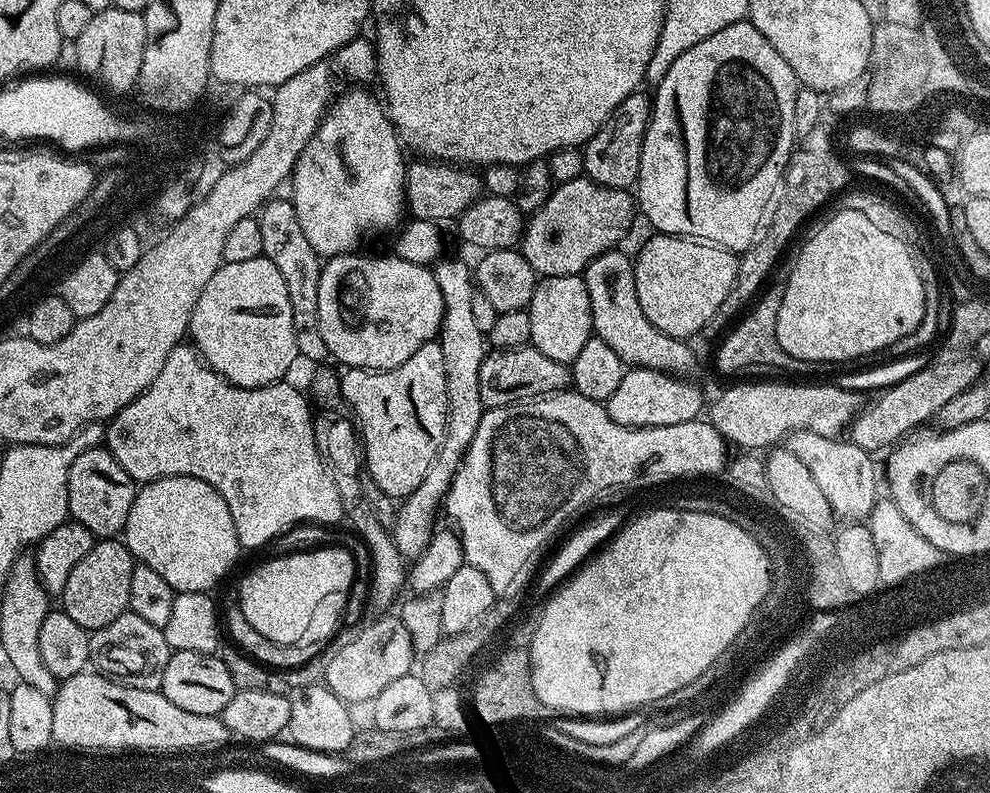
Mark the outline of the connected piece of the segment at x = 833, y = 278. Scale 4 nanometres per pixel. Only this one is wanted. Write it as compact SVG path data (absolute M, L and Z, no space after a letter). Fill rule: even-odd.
M844 212L844 216L836 216L836 220L823 222L819 227L820 229L801 246L800 253L797 254L796 261L793 262L792 269L788 272L788 280L783 281L782 306L778 306L776 315L778 346L782 346L782 350L786 350L786 354L799 360L809 360L812 365L822 362L839 365L840 360L856 360L859 356L877 354L884 347L896 342L898 338L910 334L922 322L925 308L923 282L922 278L918 276L918 270L915 269L916 256L913 249L900 248L900 244L896 244L896 240L892 240L892 236L884 236L884 232L876 232L876 228L872 228L872 224L868 224L868 220L864 220L864 216L856 216L856 212Z

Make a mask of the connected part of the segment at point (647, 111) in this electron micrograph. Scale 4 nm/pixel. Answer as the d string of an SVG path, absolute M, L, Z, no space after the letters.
M637 90L632 92L628 97L619 104L606 118L606 122L599 128L594 135L588 139L588 143L583 145L584 154L584 176L602 186L611 188L631 189L638 178L638 166L642 162L642 142L648 129L648 120L652 116L652 100L643 96L643 91Z

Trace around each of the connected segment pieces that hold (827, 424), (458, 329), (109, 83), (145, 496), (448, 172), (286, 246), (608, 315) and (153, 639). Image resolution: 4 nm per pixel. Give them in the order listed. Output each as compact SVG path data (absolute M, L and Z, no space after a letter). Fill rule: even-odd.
M836 382L796 383L800 384L736 384L726 389L713 404L711 401L710 423L729 445L741 444L740 448L744 450L761 450L798 430L814 430L814 434L839 437L843 433L840 431L843 428L845 431L854 417L860 415L862 396L859 391L841 388Z
M454 258L441 259L433 269L443 296L443 322L438 342L442 346L442 360L446 373L447 426L443 442L431 459L430 467L419 486L397 507L395 526L390 531L400 555L405 558L418 557L432 539L436 525L436 510L441 507L453 476L464 460L465 450L472 445L474 433L478 430L485 406L479 389L479 371L488 354L485 333L475 323L471 309L471 299L476 291L471 267Z
M115 6L93 12L86 30L74 42L76 64L88 76L105 84L112 92L123 94L130 90L140 78L142 54L148 41L143 12L118 10Z
M163 476L137 491L122 533L139 563L162 574L173 592L208 592L242 555L230 506L214 486L189 476Z
M416 158L404 174L404 202L407 211L418 220L455 221L475 200L485 195L484 182L471 167L431 158Z
M280 199L268 200L258 213L262 226L262 250L264 257L274 262L278 274L282 274L282 282L286 282L286 295L290 297L290 314L294 318L294 342L297 353L303 359L305 356L308 360L324 362L329 359L329 355L326 342L322 338L322 330L318 330L318 282L322 258L306 239L291 199Z
M620 251L603 252L582 273L586 294L590 298L593 333L602 338L602 342L606 342L606 346L610 346L610 350L614 350L626 366L673 374L687 373L687 368L692 364L692 348L688 345L691 343L679 336L662 334L662 330L658 330L658 326L642 314L638 290L634 290L633 257Z
M130 610L114 618L110 626L100 628L90 636L88 658L91 667L101 676L109 676L120 684L138 690L155 692L159 689L169 655L170 649L164 637L164 630L150 626L150 622L138 618L138 614Z

